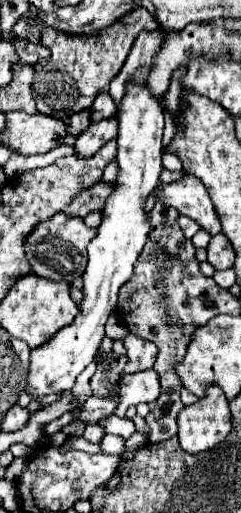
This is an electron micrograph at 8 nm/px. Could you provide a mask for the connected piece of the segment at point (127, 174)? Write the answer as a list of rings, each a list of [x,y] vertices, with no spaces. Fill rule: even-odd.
[[[128,84],[128,92],[118,110],[120,134],[118,134],[118,176],[112,194],[106,198],[102,208],[102,220],[96,238],[88,244],[88,266],[84,272],[84,300],[72,326],[66,326],[50,338],[40,350],[30,352],[28,386],[26,392],[32,400],[72,390],[78,374],[94,360],[102,338],[106,336],[104,326],[114,314],[118,304],[118,290],[132,276],[134,262],[146,244],[150,232],[150,220],[146,214],[146,200],[156,186],[160,186],[162,172],[162,132],[164,114],[158,98],[150,94],[146,86]]]

